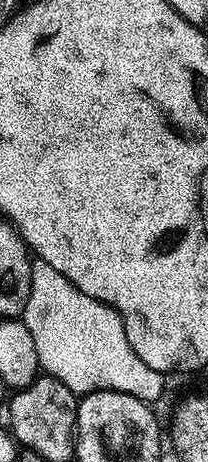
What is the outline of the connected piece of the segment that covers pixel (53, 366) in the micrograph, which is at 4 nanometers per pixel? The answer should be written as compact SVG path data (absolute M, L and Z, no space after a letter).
M32 261L29 300L21 321L33 336L42 373L61 380L75 395L112 390L125 392L148 404L155 404L162 396L164 375L149 368L149 364L133 352L119 313L101 300L85 296L85 292L61 276L53 264Z

